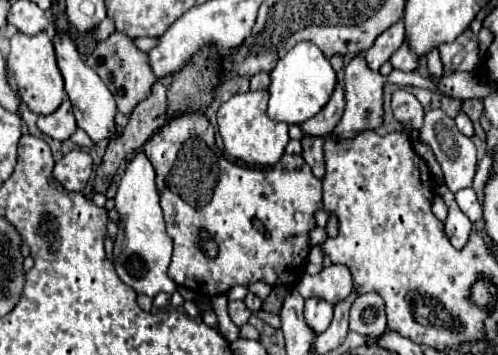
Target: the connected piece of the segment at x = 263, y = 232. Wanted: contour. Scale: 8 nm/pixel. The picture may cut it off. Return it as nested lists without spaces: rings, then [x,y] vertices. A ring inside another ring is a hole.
[[[190,112],[172,118],[150,142],[140,148],[150,158],[156,172],[160,206],[166,220],[166,232],[174,240],[172,264],[168,276],[202,298],[226,294],[232,286],[250,286],[264,282],[268,286],[296,286],[304,274],[304,262],[310,254],[310,232],[316,228],[314,214],[322,210],[322,184],[312,176],[302,156],[284,154],[272,168],[240,166],[224,158],[214,140],[214,128],[204,112]],[[206,228],[218,242],[218,256],[208,260],[198,248],[198,230]]]

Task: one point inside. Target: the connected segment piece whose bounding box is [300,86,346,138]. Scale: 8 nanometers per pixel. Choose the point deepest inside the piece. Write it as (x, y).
(329, 116)

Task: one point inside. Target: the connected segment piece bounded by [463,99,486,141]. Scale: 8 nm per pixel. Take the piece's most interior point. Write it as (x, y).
(473, 108)

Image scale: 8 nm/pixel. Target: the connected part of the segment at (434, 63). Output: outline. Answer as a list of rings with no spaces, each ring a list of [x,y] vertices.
[[[432,48],[426,58],[428,58],[430,76],[432,76],[432,78],[440,78],[440,76],[442,76],[442,62],[440,62],[440,56],[438,56],[438,48]]]

